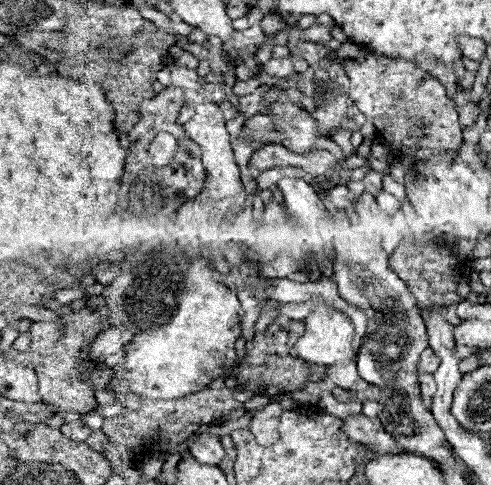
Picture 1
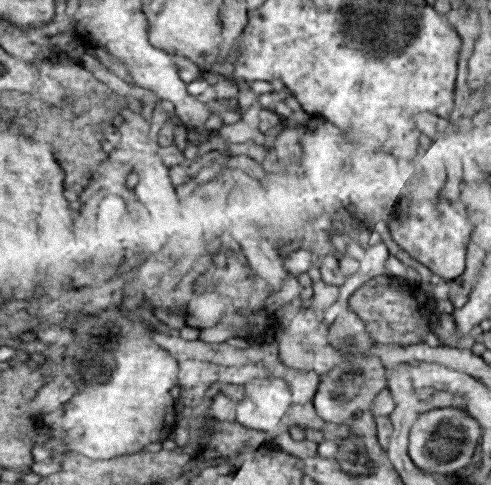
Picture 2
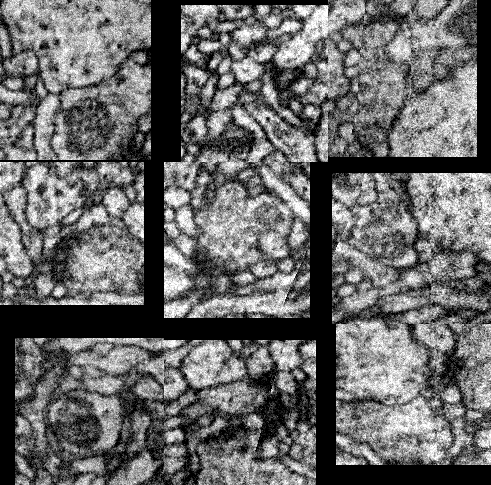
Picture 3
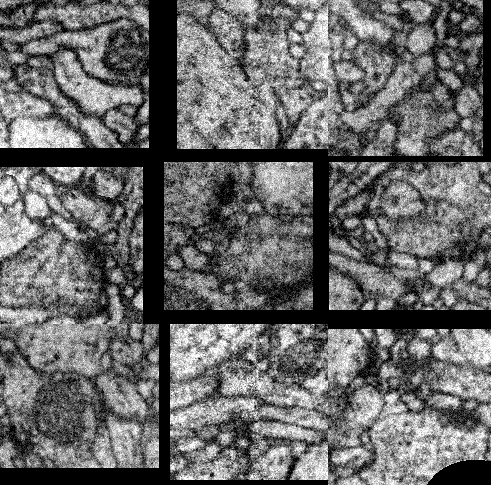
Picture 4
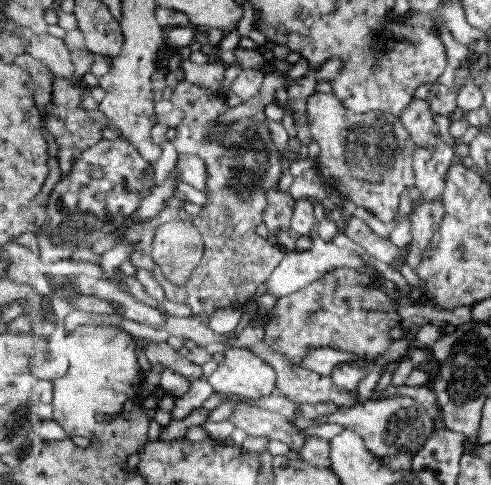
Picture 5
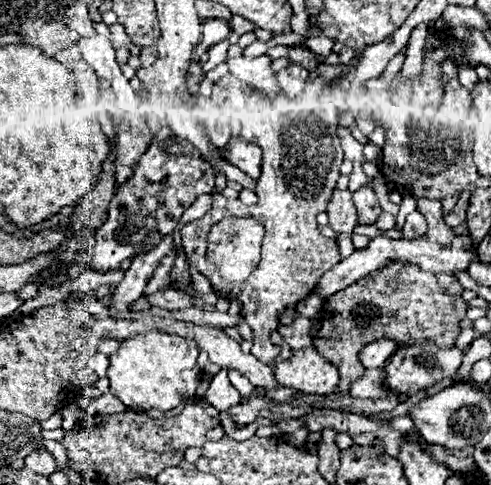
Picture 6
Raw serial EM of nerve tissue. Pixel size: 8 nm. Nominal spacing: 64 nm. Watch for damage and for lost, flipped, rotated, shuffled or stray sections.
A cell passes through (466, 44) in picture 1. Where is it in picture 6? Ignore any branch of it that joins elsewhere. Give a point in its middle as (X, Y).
(486, 98)

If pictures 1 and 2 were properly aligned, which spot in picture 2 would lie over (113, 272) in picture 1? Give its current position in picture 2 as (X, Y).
(54, 331)

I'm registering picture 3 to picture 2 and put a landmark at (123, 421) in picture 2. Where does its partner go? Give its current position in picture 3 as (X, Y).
(371, 367)

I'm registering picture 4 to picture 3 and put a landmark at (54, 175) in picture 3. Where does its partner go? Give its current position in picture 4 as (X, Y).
(70, 175)

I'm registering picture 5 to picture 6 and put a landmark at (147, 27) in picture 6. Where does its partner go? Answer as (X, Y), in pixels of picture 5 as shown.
(108, 32)

